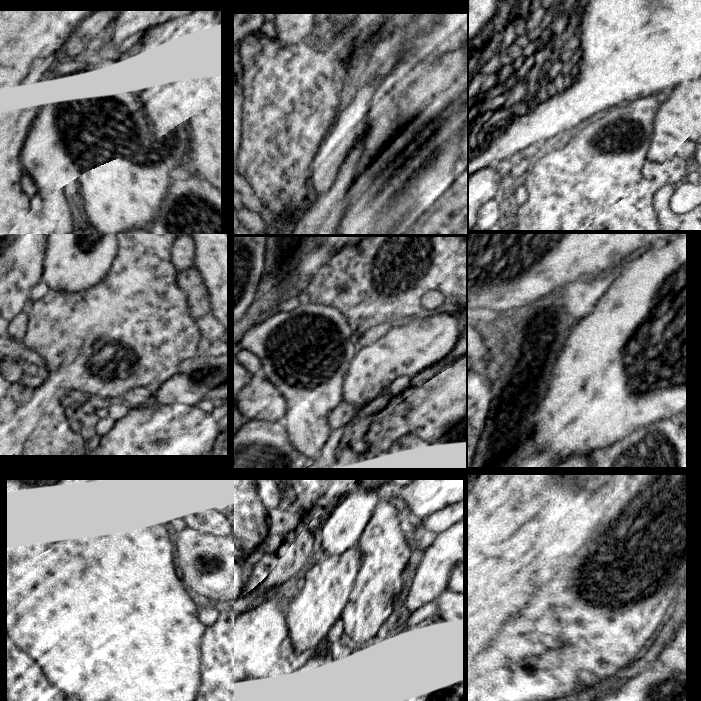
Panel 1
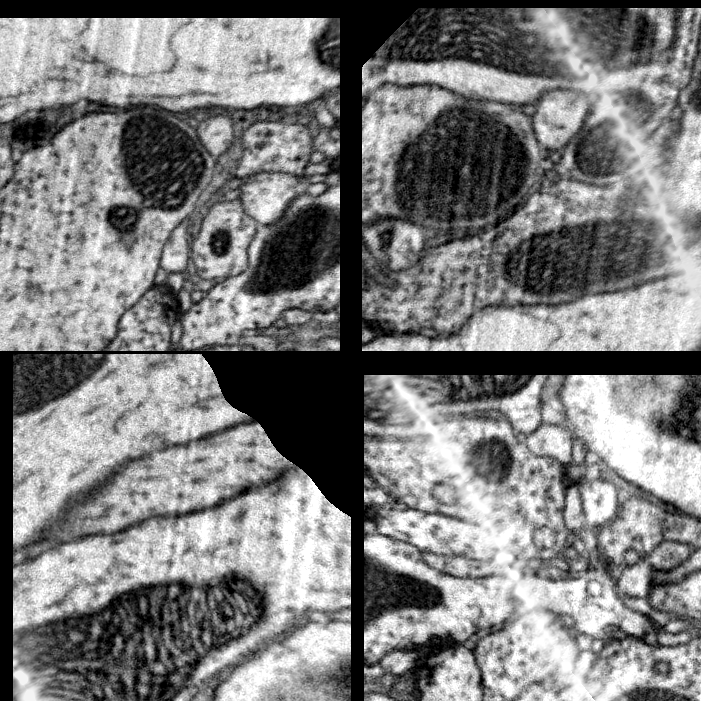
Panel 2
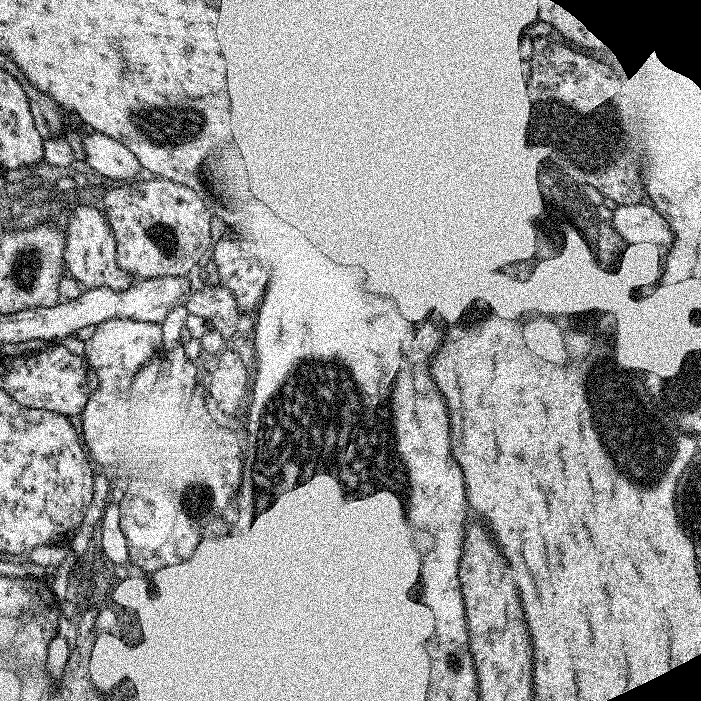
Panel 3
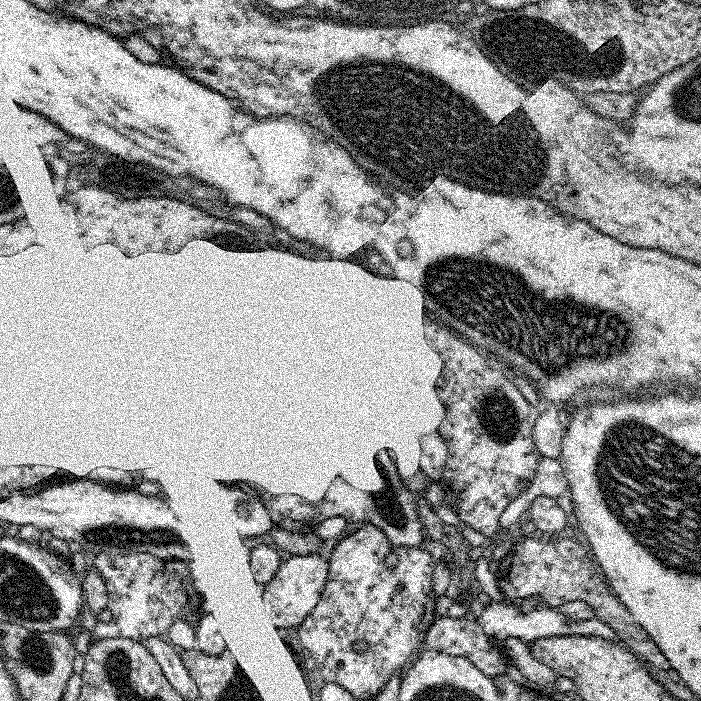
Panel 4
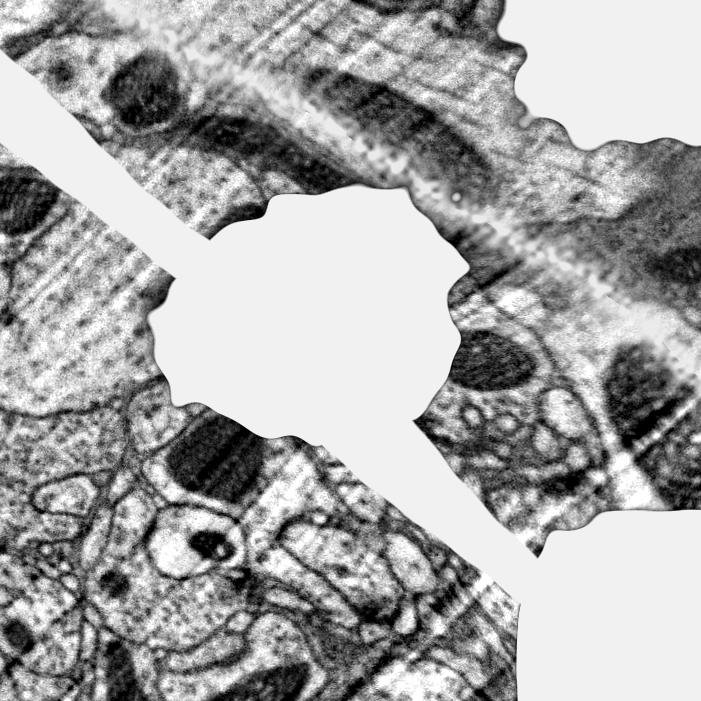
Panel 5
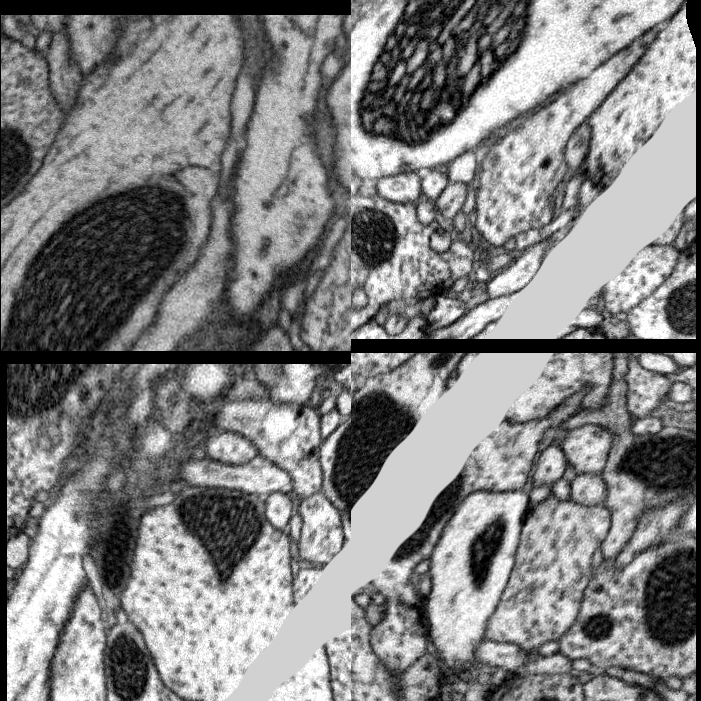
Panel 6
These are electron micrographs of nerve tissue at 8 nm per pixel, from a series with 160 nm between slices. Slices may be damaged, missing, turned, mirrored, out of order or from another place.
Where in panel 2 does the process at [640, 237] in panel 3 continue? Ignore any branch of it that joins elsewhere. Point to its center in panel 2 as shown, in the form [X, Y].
[559, 114]

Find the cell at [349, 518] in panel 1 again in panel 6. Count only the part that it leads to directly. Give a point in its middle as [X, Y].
[517, 277]

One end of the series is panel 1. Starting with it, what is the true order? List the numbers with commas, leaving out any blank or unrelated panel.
1, 5, 6, 4, 2, 3

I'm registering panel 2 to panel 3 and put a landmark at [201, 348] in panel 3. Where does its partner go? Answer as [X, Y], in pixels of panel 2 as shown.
[376, 507]

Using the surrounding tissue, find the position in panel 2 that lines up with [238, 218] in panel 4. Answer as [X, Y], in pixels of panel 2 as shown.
[136, 97]

